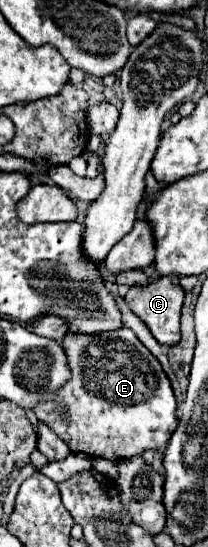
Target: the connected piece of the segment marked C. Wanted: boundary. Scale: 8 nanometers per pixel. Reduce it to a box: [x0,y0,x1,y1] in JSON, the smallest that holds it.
[126,274,184,346]

